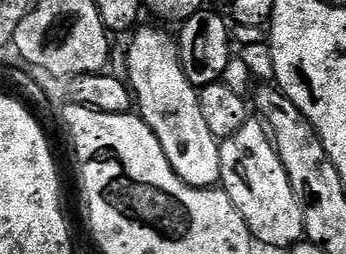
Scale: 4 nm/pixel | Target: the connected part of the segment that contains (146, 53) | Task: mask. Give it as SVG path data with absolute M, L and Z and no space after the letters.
M139 28L133 34L133 41L128 49L128 78L136 107L139 107L139 116L156 133L165 156L173 171L180 176L182 183L192 185L194 188L215 188L220 182L220 143L209 132L205 124L204 116L201 115L200 101L197 88L188 81L183 71L179 44L166 33L156 29Z

